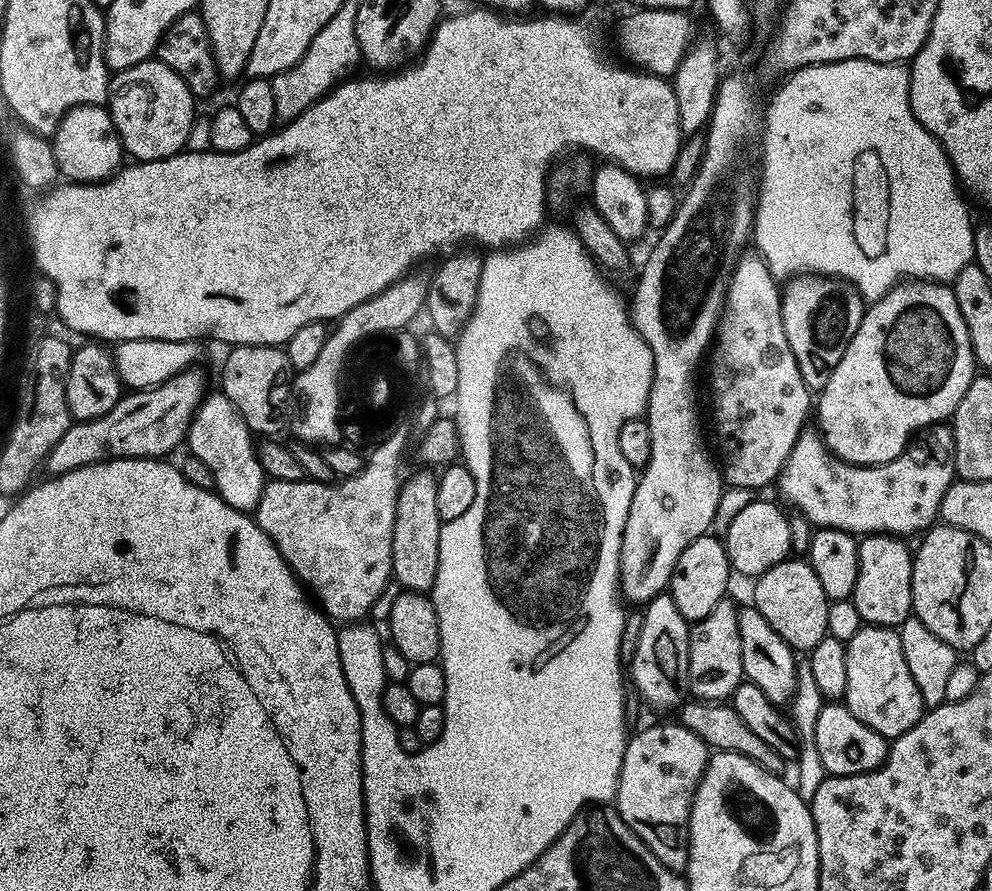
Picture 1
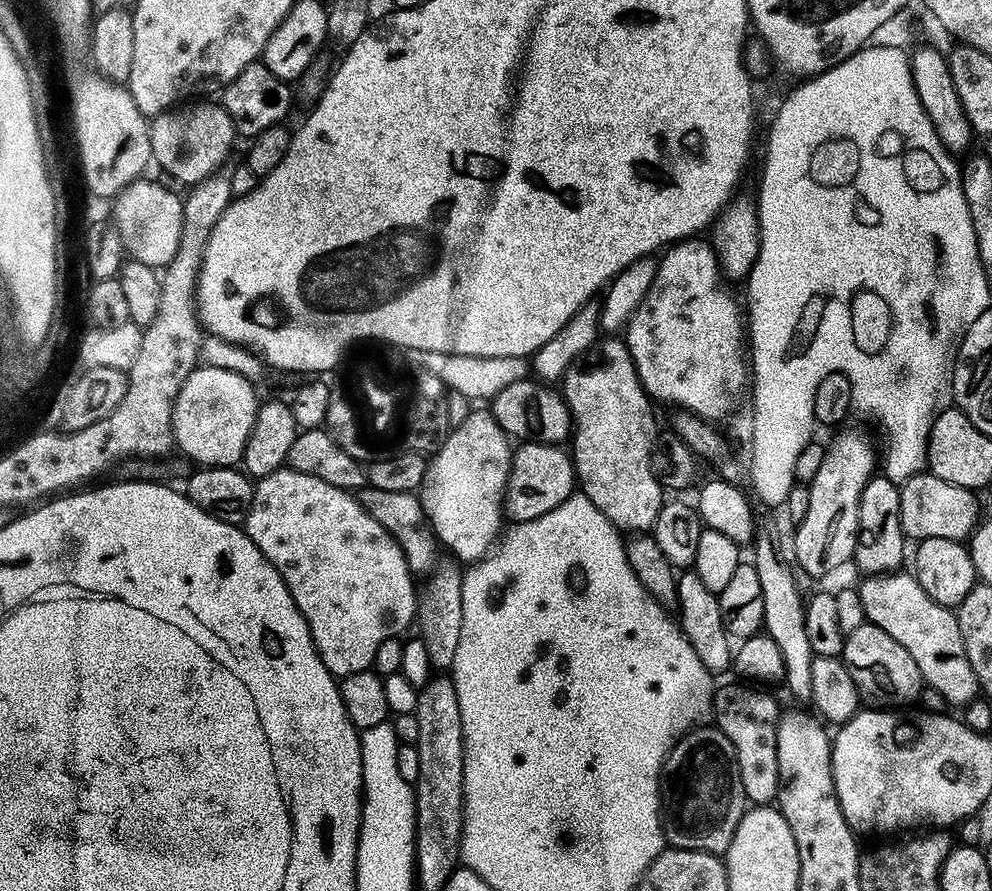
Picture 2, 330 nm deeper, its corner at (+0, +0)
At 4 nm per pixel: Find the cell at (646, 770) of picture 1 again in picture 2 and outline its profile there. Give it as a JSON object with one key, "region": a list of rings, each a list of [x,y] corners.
{"region":[[[704,727],[685,732],[672,745],[662,765],[664,839],[673,848],[716,850],[732,837],[746,811],[734,746],[719,728]]]}

